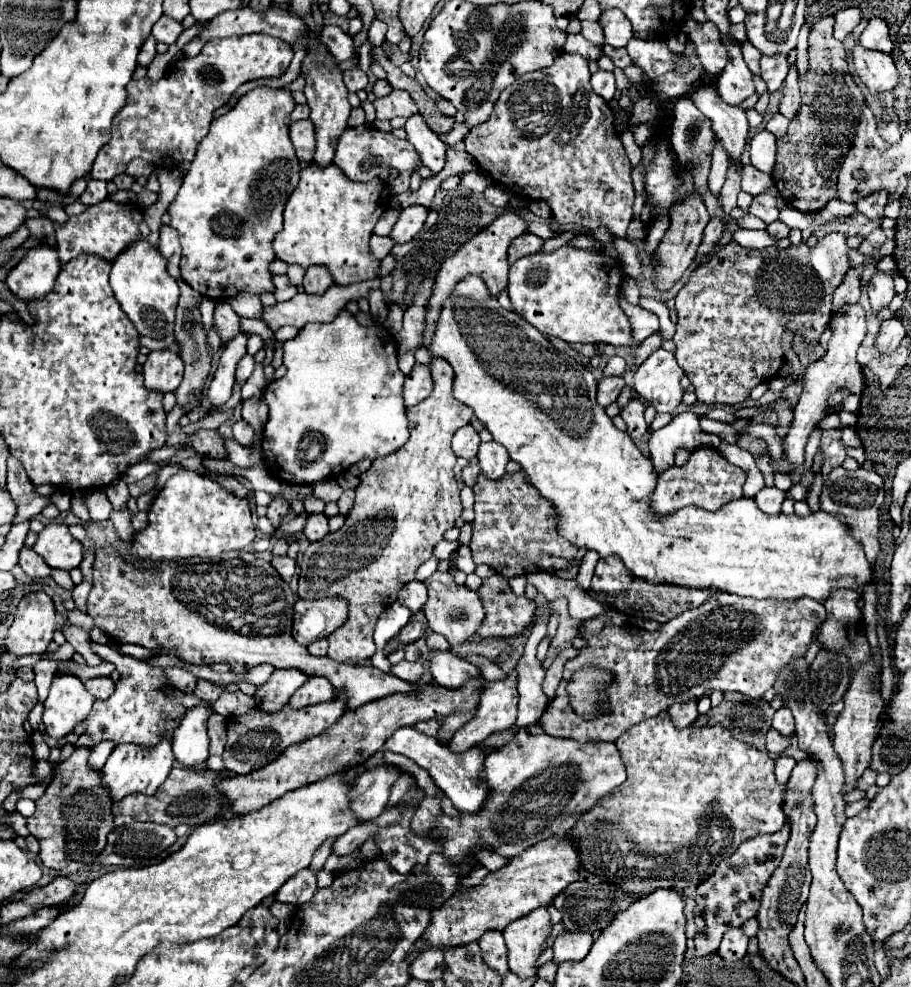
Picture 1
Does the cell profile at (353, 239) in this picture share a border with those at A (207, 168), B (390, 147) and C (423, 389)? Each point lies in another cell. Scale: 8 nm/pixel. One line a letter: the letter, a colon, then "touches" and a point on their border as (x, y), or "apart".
A: touches (283, 212)
B: touches (352, 179)
C: apart

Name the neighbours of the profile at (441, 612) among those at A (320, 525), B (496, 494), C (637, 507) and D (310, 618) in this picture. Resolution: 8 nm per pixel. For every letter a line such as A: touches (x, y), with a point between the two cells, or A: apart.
A: apart
B: apart
C: apart
D: apart

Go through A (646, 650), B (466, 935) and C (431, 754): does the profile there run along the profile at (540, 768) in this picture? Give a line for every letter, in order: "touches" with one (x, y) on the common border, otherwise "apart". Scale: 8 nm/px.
A: touches (571, 739)
B: touches (537, 842)
C: touches (485, 785)

